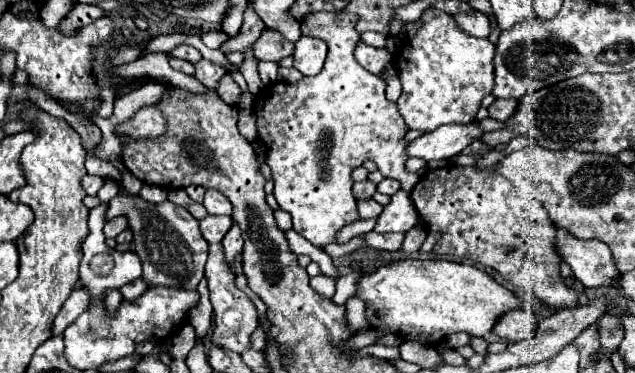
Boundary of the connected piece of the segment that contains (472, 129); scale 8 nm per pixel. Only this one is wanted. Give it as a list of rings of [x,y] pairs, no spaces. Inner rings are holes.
[[[476,122],[460,126],[440,126],[432,134],[422,134],[408,146],[408,156],[422,160],[448,160],[460,154],[466,146],[482,136],[482,128]]]

